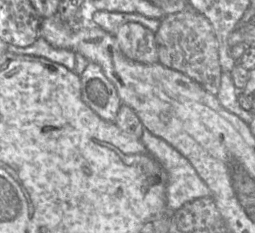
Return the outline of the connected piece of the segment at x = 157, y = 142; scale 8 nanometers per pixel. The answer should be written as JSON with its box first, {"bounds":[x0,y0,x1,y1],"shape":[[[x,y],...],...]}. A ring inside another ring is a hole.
{"bounds":[140,127,211,212],"shape":[[[145,127],[140,140],[167,173],[168,211],[175,212],[188,202],[211,196],[210,189],[199,177],[189,160],[169,143],[153,135]]]}

